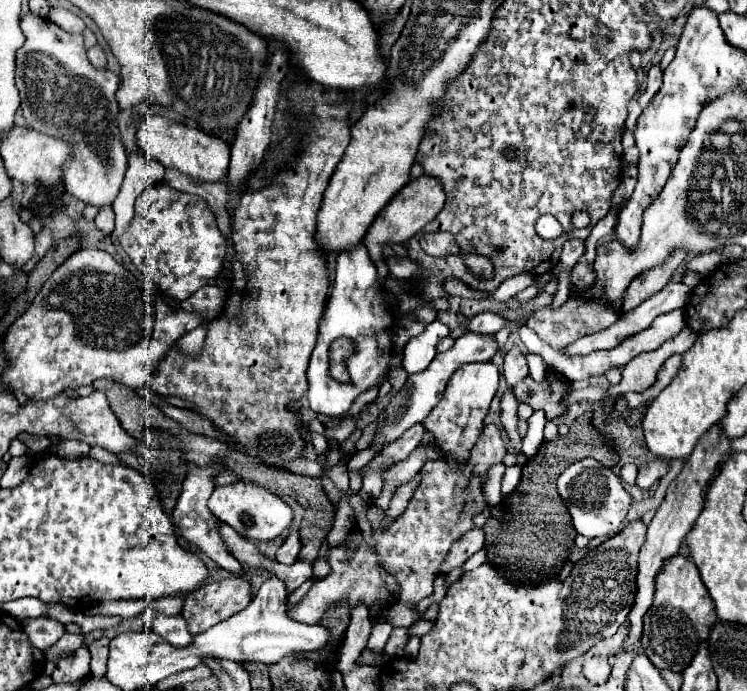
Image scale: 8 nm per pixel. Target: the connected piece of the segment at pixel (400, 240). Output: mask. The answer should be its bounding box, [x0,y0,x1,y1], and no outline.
[364,174,446,278]

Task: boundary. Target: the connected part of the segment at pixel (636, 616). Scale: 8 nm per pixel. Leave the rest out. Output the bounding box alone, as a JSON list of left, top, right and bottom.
[624,426,730,650]

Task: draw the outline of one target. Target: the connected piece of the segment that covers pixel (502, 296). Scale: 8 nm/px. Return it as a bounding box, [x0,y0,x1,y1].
[490,274,534,304]

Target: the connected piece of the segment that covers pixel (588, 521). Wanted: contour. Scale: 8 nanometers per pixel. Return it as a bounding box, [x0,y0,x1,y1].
[558,458,630,538]

